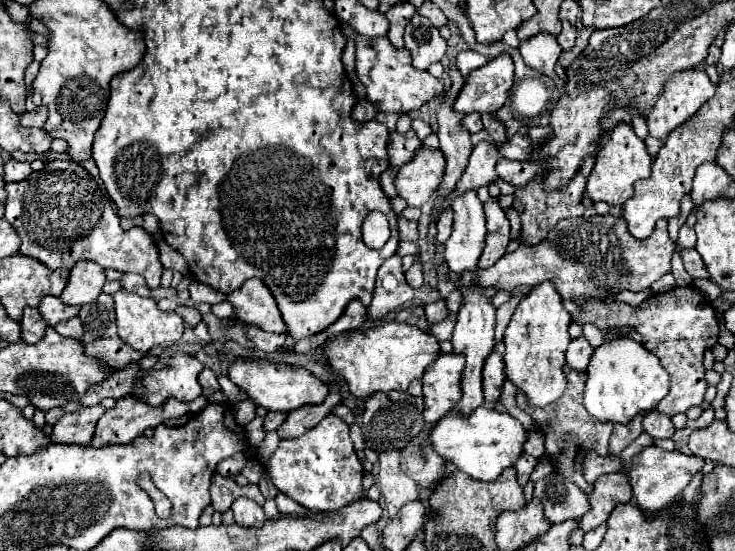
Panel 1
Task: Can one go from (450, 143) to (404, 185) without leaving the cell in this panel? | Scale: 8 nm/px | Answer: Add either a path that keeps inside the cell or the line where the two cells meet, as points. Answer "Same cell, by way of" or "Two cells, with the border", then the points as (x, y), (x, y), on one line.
Two cells, with the border (433, 198), (445, 174), (446, 159), (440, 150)

